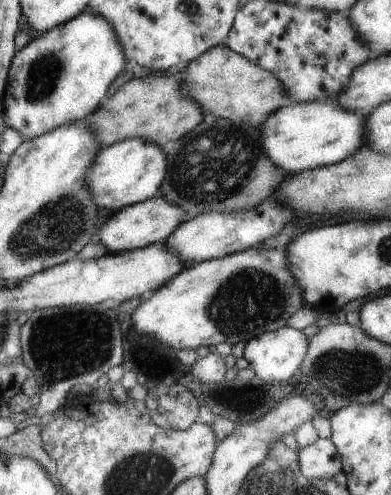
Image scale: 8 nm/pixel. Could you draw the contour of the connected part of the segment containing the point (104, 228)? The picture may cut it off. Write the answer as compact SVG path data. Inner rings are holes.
M159 194L141 203L108 214L106 223L99 228L100 242L108 253L133 251L149 244L163 242L184 222L185 212L180 207L170 204Z

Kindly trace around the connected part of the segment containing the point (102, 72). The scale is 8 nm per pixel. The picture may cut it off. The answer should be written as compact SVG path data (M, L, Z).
M83 12L73 20L37 36L18 51L13 60L4 99L6 125L29 141L89 118L98 110L99 104L104 103L109 86L125 68L127 60L113 22L95 12Z

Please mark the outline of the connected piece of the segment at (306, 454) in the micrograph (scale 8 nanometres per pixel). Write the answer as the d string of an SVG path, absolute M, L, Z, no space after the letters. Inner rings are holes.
M323 438L299 449L298 467L301 476L308 479L333 479L342 471L341 458L333 442Z

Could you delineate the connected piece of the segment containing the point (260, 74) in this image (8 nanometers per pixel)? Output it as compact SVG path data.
M224 44L217 45L191 60L180 75L184 78L181 91L191 101L196 101L203 116L212 115L233 123L259 126L279 107L288 103L287 96L284 96L284 87L277 76L232 52Z

